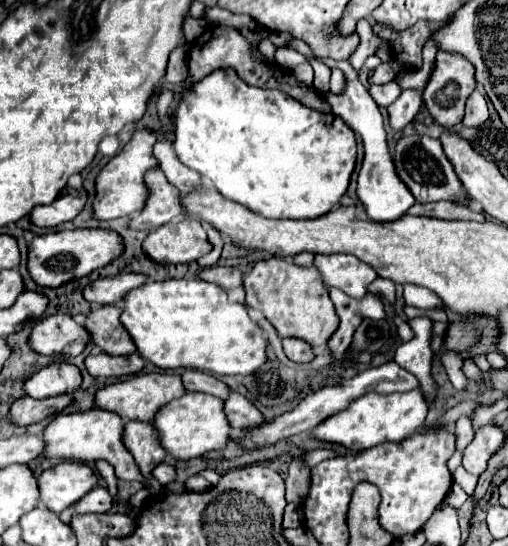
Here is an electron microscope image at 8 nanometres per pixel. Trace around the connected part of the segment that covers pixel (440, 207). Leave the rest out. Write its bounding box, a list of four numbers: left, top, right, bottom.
[410,202,486,220]

